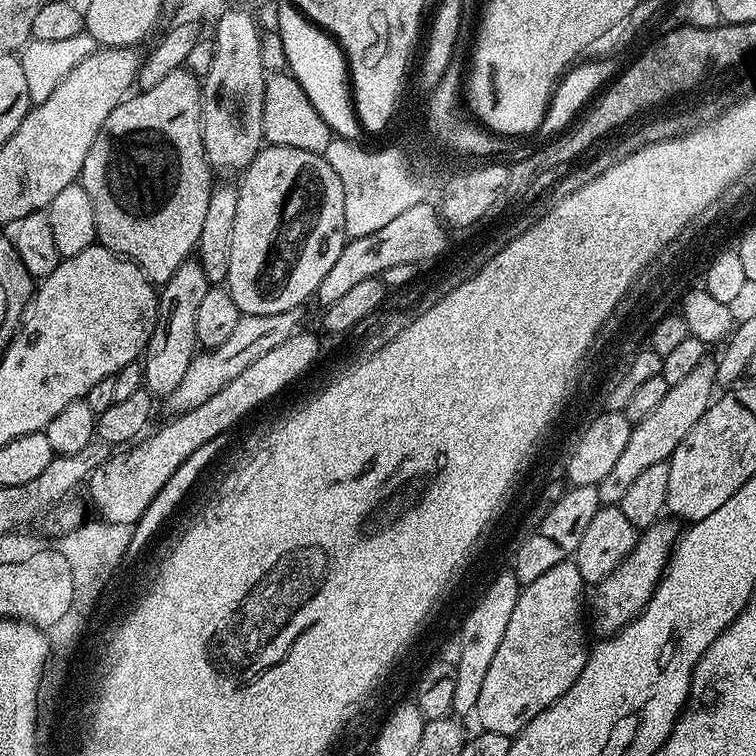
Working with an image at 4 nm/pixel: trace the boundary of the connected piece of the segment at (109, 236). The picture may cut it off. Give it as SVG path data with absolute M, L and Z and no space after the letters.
M187 70L166 74L158 86L137 91L120 101L94 138L78 177L86 194L90 194L90 206L94 206L97 241L116 255L133 260L156 286L163 286L178 266L197 251L202 222L206 222L214 172L204 153L201 127L201 81Z

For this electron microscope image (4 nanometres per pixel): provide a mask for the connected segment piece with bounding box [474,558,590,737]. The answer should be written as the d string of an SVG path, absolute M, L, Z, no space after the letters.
M572 558L558 562L558 566L546 570L542 578L534 578L534 582L521 587L518 606L514 606L502 642L499 643L486 678L483 679L482 692L478 694L474 716L480 719L479 727L483 731L515 736L531 720L538 718L542 710L562 698L562 694L566 694L566 690L570 690L574 682L578 682L578 674L582 674L582 666L586 666L590 651L589 645L584 645L586 620L585 617L584 620L580 617L580 595L584 591L584 579L582 574L578 574L578 566Z

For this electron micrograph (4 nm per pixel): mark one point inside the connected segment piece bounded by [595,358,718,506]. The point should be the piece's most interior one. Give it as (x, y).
(653, 441)

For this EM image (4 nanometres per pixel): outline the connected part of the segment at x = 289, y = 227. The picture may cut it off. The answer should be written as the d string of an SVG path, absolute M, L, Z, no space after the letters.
M268 144L261 147L259 154L248 164L238 180L238 210L234 210L234 231L230 234L230 270L226 281L230 298L234 298L234 306L238 306L240 313L245 316L297 311L301 307L299 304L306 303L311 296L313 299L319 293L322 278L326 278L326 274L330 274L330 266L334 266L334 262L338 262L338 254L342 254L345 243L342 182L330 168L326 156L310 150L294 150L292 146Z

